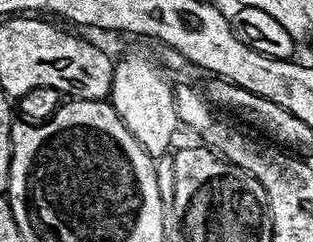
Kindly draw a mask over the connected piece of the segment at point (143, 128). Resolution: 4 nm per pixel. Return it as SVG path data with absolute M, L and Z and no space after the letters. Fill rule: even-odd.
M131 51L123 60L114 64L115 72L111 82L109 102L125 121L125 129L137 137L152 157L168 154L172 150L171 142L175 139L175 130L181 124L175 108L175 92L172 84L167 84L168 76L164 74L158 62L143 51Z

